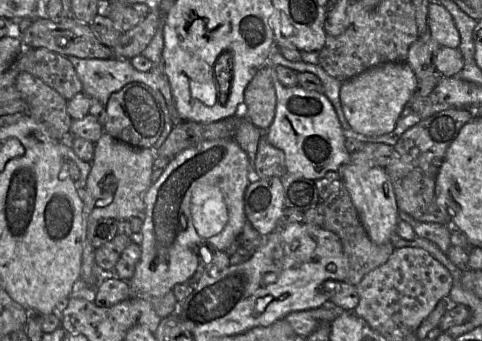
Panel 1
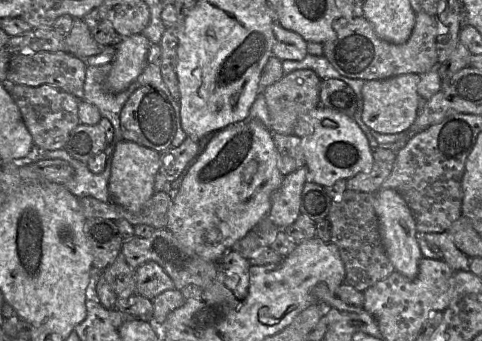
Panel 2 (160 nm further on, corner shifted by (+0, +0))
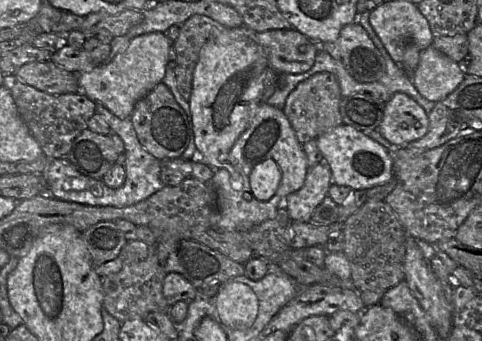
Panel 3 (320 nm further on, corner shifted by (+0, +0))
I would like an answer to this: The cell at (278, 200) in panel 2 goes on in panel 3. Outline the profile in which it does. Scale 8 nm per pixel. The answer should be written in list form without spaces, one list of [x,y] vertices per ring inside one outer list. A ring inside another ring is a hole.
[[[317,165],[308,168],[304,185],[298,191],[287,196],[283,207],[294,223],[307,223],[315,208],[328,196],[332,185],[329,167]]]

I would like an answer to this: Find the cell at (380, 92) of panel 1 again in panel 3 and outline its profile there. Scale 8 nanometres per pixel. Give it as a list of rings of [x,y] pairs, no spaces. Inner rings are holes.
[[[395,93],[386,103],[379,133],[399,148],[423,137],[429,127],[428,114],[408,95]]]

